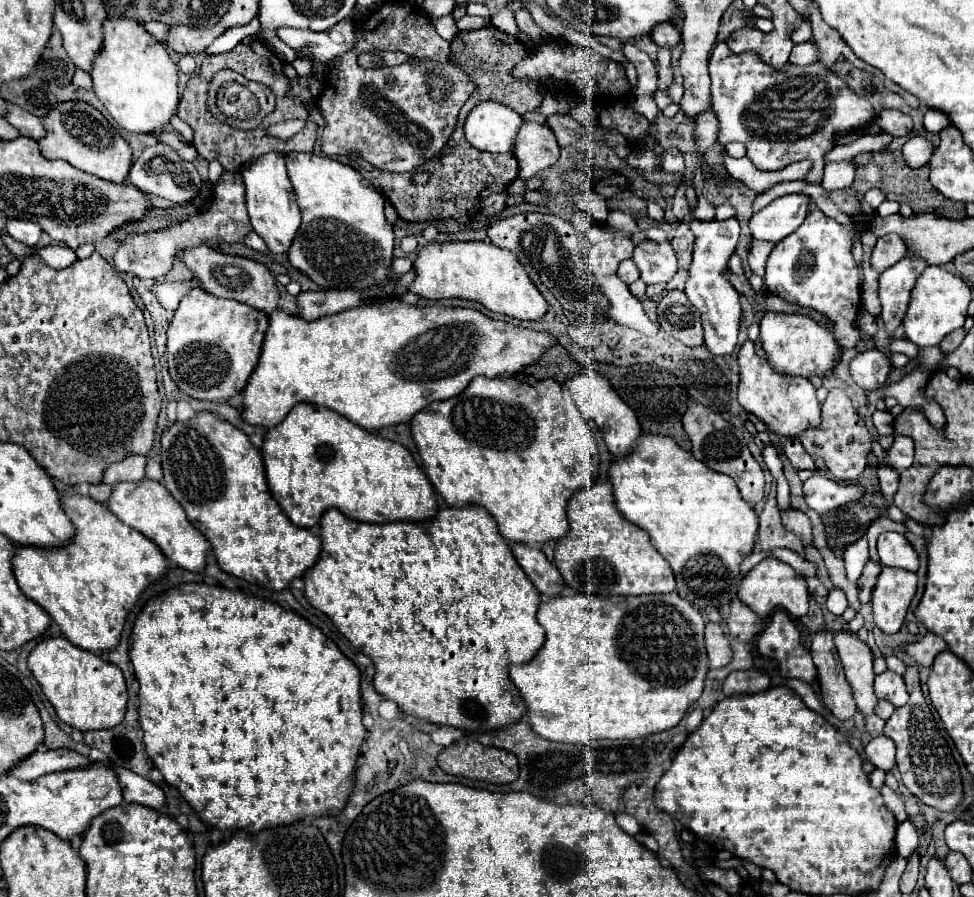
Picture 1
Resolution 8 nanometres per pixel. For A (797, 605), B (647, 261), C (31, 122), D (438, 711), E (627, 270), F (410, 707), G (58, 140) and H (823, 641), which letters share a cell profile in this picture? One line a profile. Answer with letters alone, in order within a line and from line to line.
A
B
C
D F
E
G
H

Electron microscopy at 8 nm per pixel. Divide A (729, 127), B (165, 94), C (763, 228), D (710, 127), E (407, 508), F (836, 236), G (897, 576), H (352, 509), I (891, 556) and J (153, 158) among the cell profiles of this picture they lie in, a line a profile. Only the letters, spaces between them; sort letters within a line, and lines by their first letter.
A
B
C
D
E H
F
G
I
J

